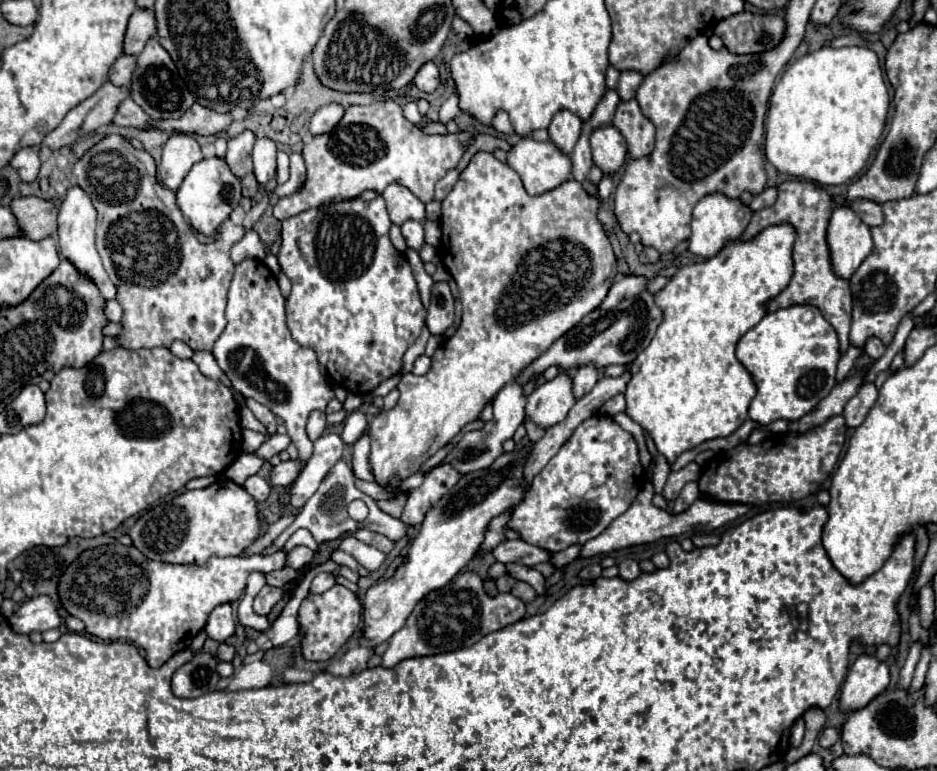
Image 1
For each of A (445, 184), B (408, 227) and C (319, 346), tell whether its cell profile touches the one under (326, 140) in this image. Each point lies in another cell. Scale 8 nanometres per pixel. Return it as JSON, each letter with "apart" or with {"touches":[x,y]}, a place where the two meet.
{"A":{"touches":[442,177]},"B":"apart","C":{"touches":[318,207]}}

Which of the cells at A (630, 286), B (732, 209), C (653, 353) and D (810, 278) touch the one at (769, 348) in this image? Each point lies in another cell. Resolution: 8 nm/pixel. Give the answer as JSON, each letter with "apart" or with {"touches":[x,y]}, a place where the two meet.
{"A":"apart","B":"apart","C":{"touches":[743,365]},"D":{"touches":[821,315]}}

